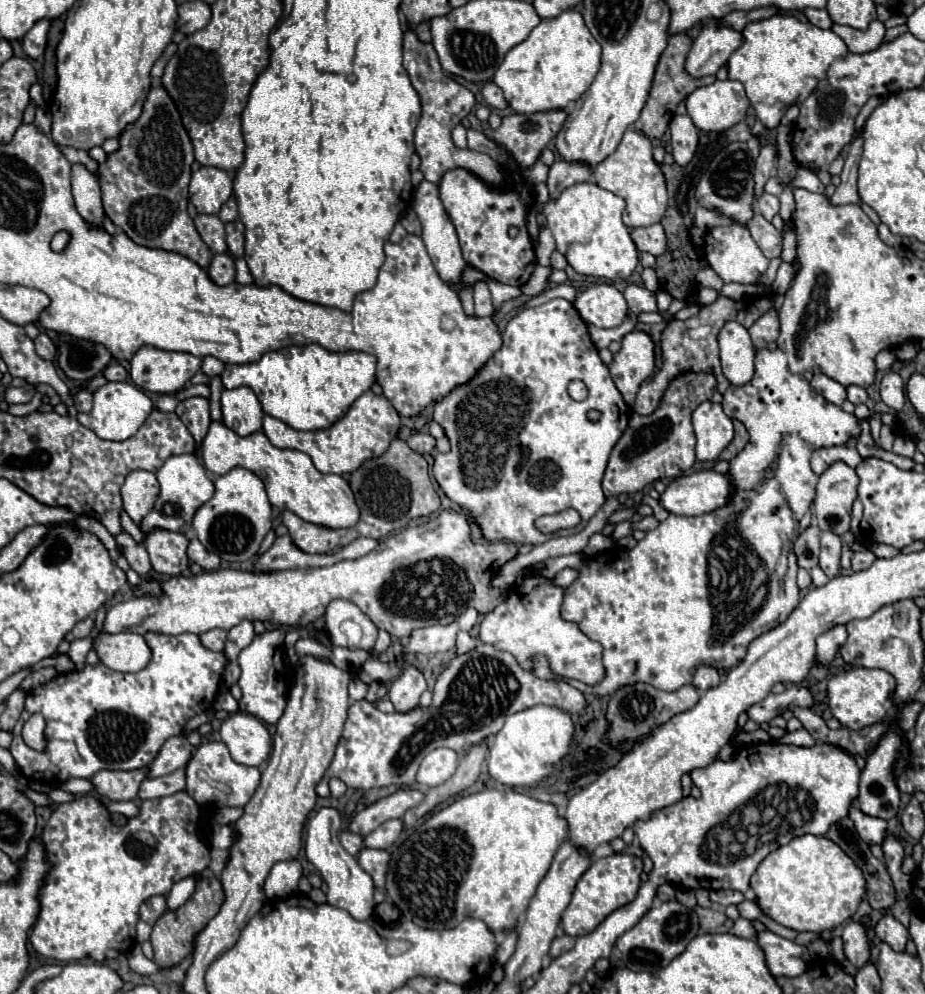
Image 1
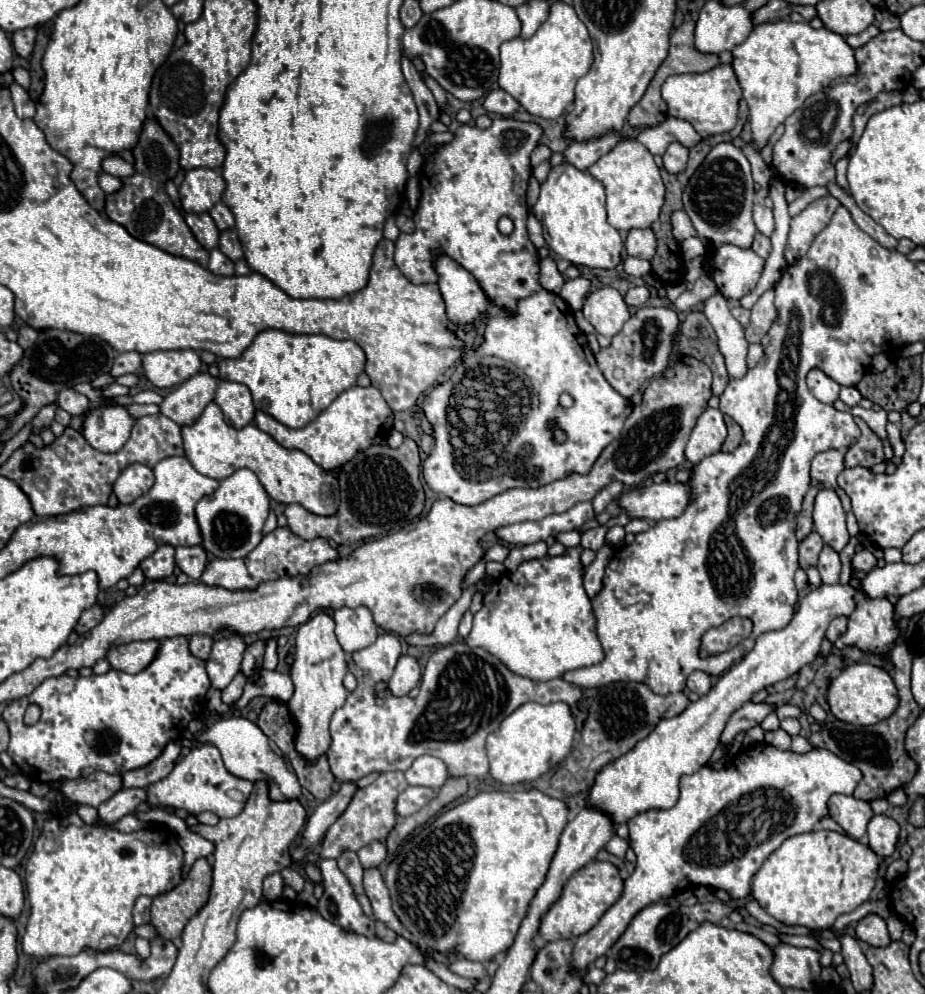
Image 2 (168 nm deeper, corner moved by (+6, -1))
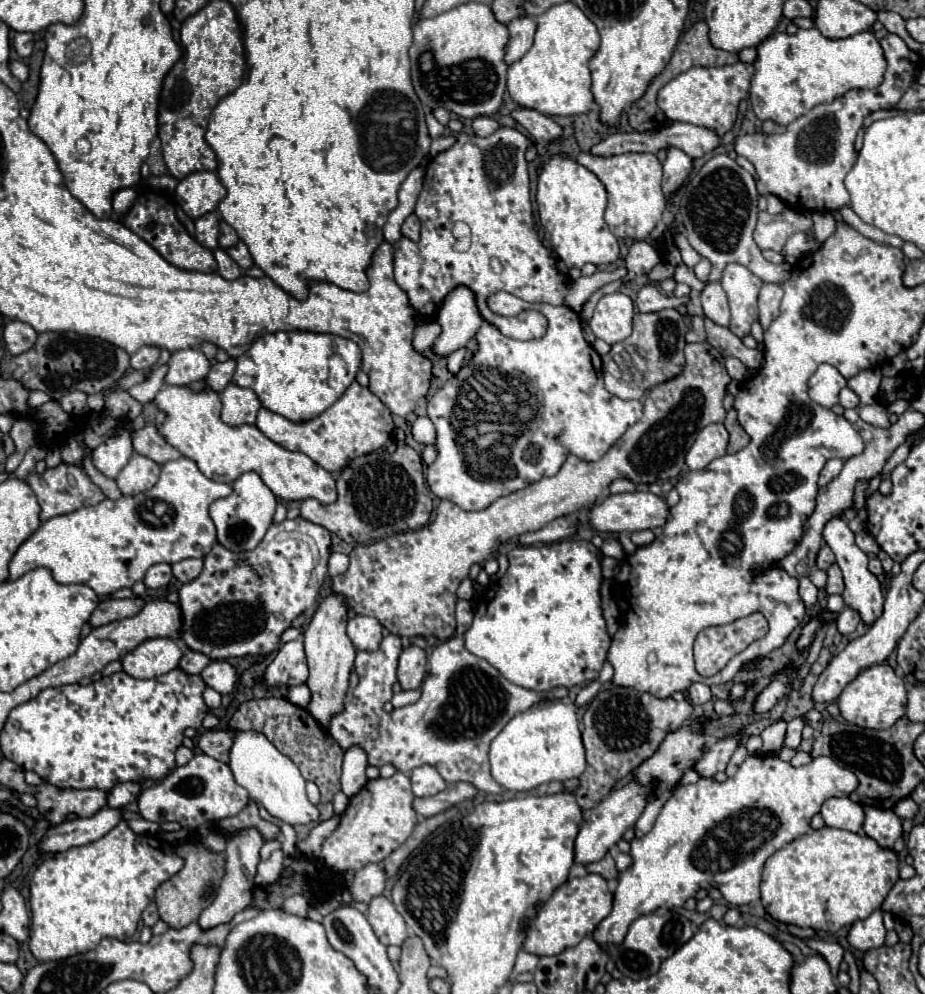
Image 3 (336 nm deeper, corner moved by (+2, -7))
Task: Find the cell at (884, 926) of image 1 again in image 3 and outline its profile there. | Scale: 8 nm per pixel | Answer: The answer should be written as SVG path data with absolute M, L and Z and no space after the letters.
M880 910L872 912L866 920L854 922L848 930L850 946L856 950L862 950L862 952L866 952L870 948L884 946L884 936L886 936L886 928L882 924L882 912Z

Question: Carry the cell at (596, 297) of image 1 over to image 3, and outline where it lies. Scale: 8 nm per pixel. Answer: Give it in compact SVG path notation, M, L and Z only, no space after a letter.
M622 292L606 294L594 308L590 328L596 338L608 344L616 344L630 336L632 316L634 316L634 302L630 300L630 296Z

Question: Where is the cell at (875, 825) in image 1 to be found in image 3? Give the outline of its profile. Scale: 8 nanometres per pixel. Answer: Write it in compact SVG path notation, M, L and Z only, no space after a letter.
M848 796L828 798L822 804L820 816L822 816L826 826L840 828L840 830L850 830L850 832L860 832L860 828L864 824L862 806L852 802Z

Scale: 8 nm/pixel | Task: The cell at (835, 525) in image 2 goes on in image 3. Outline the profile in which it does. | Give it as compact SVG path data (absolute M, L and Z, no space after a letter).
M832 518L826 524L826 528L824 528L824 540L832 548L832 552L836 554L836 564L840 566L840 570L844 574L846 590L844 590L842 598L844 598L846 606L850 606L852 610L858 610L860 616L862 616L862 620L866 624L872 624L872 620L876 620L876 616L880 616L880 608L884 604L884 594L882 594L880 580L868 570L868 556L856 546L854 532L846 526L846 522L842 518Z

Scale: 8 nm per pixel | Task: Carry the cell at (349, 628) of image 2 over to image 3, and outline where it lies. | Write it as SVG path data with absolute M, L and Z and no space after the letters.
M354 616L348 620L348 636L356 650L376 650L382 640L382 626L376 618Z

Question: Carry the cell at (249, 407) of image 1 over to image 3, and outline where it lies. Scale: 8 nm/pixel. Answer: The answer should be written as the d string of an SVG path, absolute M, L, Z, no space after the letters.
M230 382L220 392L220 400L222 400L222 420L226 424L232 424L232 426L254 424L256 414L262 406L254 390L242 388L234 382Z

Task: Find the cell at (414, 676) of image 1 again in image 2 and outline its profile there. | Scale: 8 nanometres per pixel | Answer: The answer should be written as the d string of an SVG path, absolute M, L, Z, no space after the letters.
M400 656L396 670L388 682L388 690L392 692L392 696L406 696L412 688L418 686L420 676L422 676L422 672L420 672L416 658Z

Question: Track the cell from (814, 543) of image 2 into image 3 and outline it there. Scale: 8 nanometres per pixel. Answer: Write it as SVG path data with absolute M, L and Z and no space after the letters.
M822 544L820 552L818 552L818 560L816 560L820 570L828 570L834 564L834 552L828 548L828 544Z

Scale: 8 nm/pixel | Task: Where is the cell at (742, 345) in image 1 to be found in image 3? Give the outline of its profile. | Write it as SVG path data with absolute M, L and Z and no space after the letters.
M704 282L704 288L700 292L704 314L714 320L720 326L728 326L730 322L730 308L726 300L726 292L722 290L720 282Z

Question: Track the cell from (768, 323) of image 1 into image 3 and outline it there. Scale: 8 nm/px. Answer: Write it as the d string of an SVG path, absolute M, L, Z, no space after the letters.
M764 284L758 296L758 310L760 310L760 324L766 330L768 324L778 316L780 302L782 302L782 286L780 284Z

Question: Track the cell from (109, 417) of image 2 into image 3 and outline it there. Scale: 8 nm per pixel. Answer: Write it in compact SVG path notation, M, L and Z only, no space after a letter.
M120 430L102 446L92 450L92 462L106 478L116 478L120 470L128 464L130 456L132 456L132 440L128 430Z

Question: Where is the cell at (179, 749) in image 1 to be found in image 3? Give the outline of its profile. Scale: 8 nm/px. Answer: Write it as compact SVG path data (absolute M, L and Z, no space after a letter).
M132 782L116 784L116 786L108 792L108 806L110 806L110 808L122 808L122 806L134 802L138 794L140 794L140 784L132 784Z

